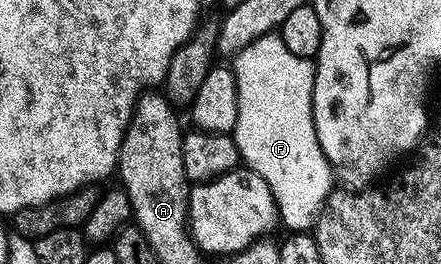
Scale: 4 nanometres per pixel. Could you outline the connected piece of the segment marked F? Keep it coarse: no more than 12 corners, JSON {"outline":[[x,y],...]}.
{"outline":[[271,32],[238,51],[234,137],[285,231],[334,189],[315,65]]}

